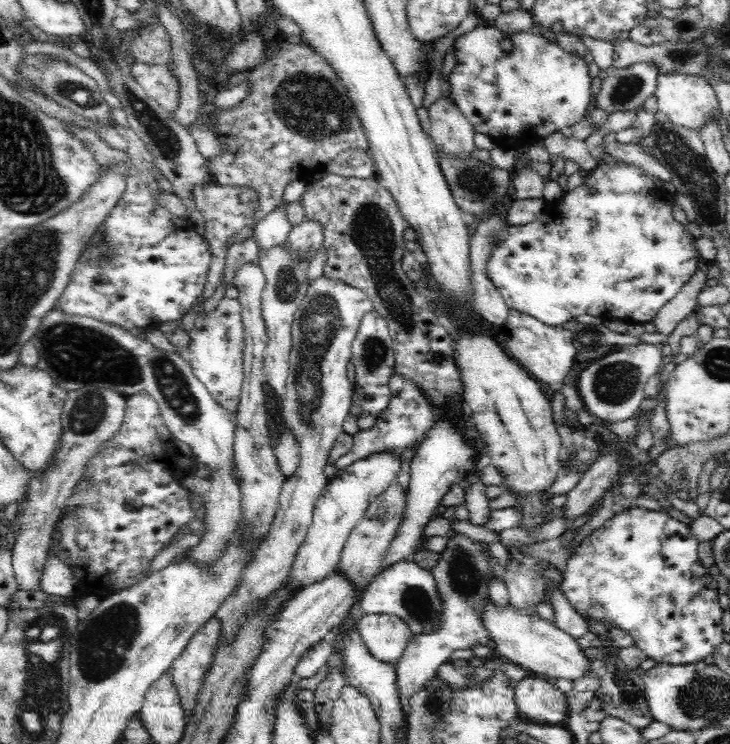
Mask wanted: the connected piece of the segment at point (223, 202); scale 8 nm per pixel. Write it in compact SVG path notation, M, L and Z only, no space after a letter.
M198 183L192 188L196 207L206 220L205 238L210 246L212 260L209 264L206 284L199 299L211 297L221 280L227 250L230 245L253 236L254 213L259 208L258 194L250 187L220 186L217 183Z

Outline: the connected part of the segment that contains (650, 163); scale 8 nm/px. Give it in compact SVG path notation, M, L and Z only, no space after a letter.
M618 141L609 144L602 143L601 149L603 149L606 154L609 154L610 157L617 158L617 160L621 160L626 164L637 166L662 181L668 182L672 180L672 171L670 171L667 166L660 163L660 161L652 157L651 154L644 152L643 148L631 142L625 144L620 144Z

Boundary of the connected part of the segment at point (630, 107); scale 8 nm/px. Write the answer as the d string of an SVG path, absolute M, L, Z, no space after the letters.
M652 61L632 64L627 68L611 67L602 80L602 90L597 96L594 96L593 107L598 107L610 115L618 111L634 111L642 107L648 97L655 95L658 76L659 67Z

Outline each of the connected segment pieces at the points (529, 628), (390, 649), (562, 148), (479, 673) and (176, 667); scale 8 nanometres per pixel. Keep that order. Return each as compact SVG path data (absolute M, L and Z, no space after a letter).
M489 599L484 605L483 622L489 631L490 640L496 644L496 650L508 658L509 662L551 680L563 678L574 681L588 674L590 659L586 657L584 649L578 645L574 637L536 615L516 613L509 604L506 608L499 608Z
M368 614L359 621L357 630L374 658L395 663L410 642L413 633L398 616Z
M561 131L550 134L541 141L540 145L548 150L552 158L559 156L568 161L573 161L576 169L591 171L598 166L597 161L590 156L584 140L566 138Z
M455 659L453 662L441 664L436 670L436 676L444 682L448 680L448 685L452 689L481 686L491 678L490 674L494 674L494 671L485 667L468 665L464 659Z
M214 616L193 635L182 654L167 670L182 702L186 723L189 721L189 714L198 703L198 694L204 682L204 675L213 662L220 632L221 621Z

